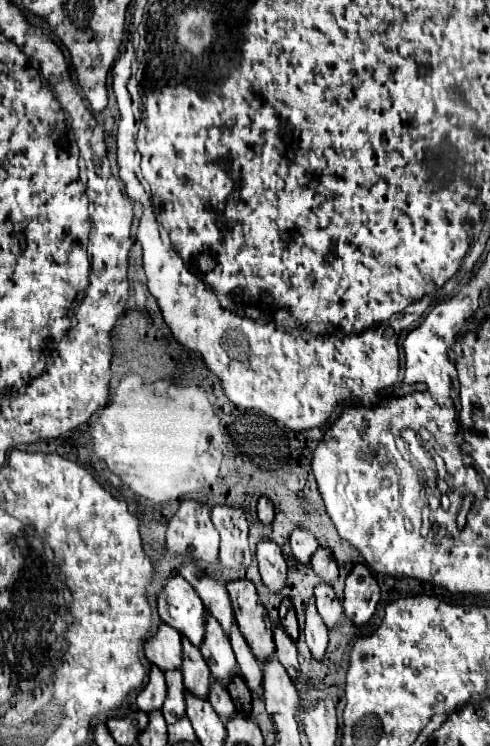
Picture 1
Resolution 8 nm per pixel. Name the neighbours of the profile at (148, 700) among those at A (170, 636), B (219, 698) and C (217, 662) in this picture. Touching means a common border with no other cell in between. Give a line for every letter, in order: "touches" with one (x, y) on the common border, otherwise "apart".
A: touches (158, 668)
B: apart
C: apart

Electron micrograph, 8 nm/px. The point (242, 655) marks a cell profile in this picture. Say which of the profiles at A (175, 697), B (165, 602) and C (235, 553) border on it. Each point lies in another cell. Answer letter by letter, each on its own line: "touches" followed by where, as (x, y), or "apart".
A: apart
B: apart
C: apart

